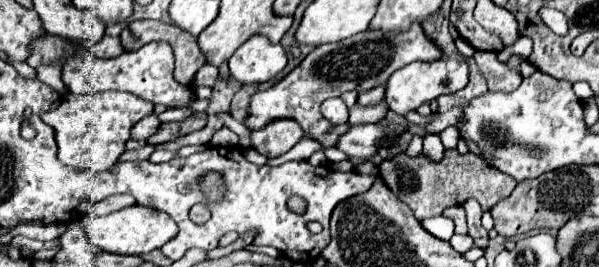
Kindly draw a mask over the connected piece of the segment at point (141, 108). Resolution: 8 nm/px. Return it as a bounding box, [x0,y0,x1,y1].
[41,92,153,172]

